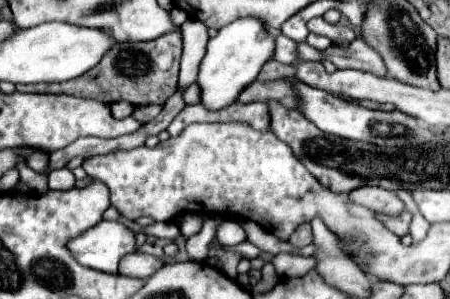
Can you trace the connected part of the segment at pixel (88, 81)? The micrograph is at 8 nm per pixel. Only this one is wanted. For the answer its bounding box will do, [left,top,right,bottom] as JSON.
[17,30,181,106]

